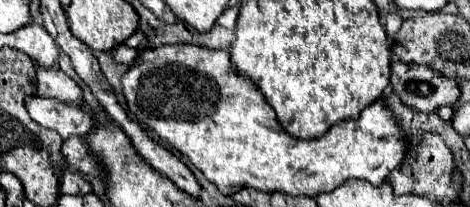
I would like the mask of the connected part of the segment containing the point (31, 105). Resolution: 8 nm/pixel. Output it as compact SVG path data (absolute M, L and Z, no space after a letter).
M29 97L25 105L33 121L57 131L63 139L69 139L73 135L83 137L95 127L95 119L91 117L91 113L83 111L77 105L63 105L59 101L43 97Z

